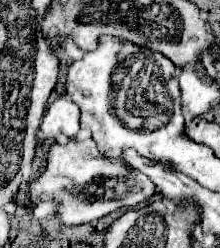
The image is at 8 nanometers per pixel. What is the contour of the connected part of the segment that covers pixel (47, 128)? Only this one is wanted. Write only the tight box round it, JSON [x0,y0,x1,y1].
[39,96,81,144]

